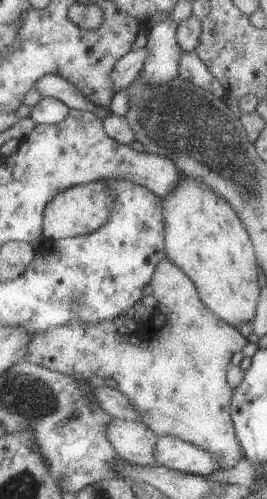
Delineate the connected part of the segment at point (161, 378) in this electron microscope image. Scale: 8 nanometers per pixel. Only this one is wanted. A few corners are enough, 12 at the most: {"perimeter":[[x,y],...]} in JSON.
{"perimeter":[[168,257],[134,332],[77,321],[26,359],[113,379],[141,422],[244,457],[232,355],[249,342]]}

